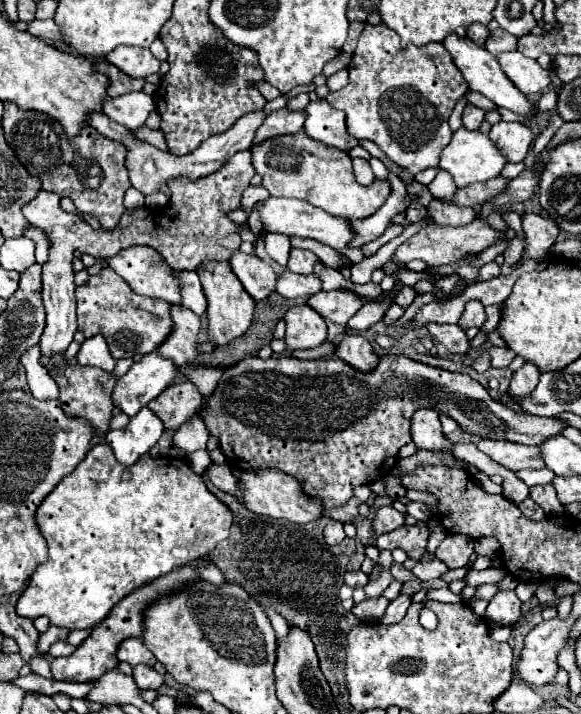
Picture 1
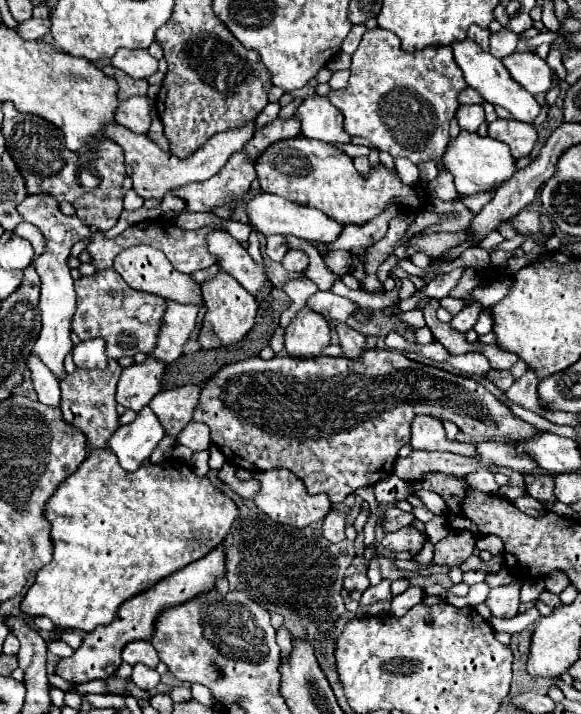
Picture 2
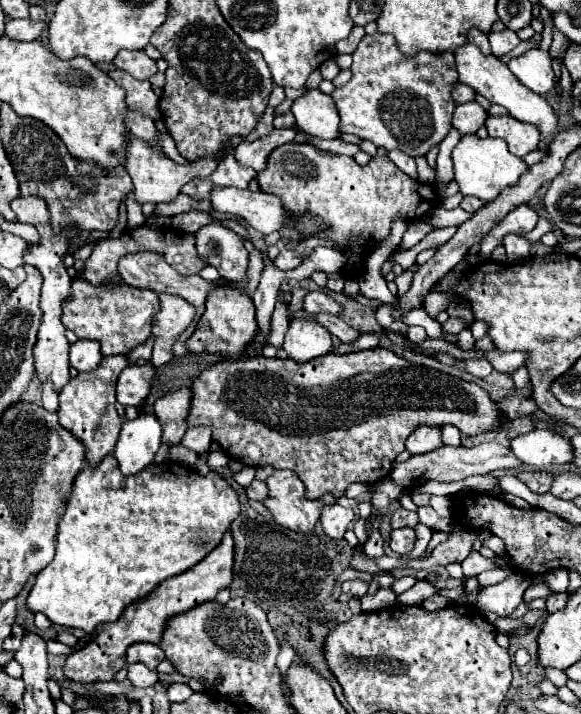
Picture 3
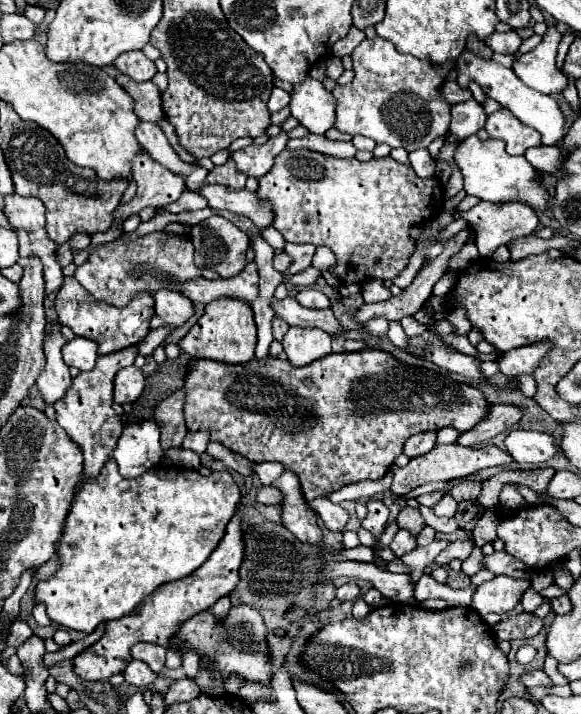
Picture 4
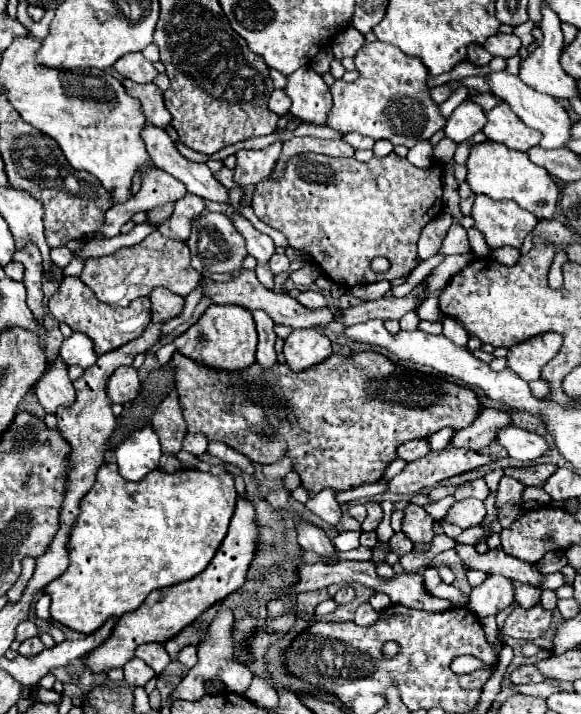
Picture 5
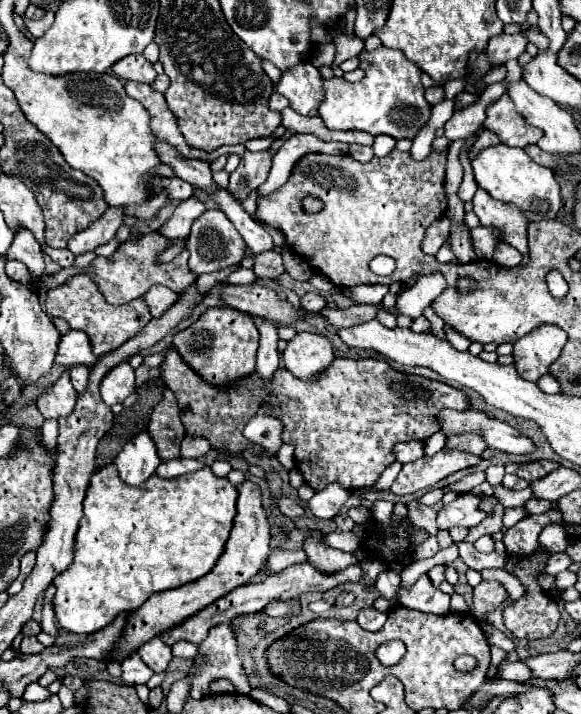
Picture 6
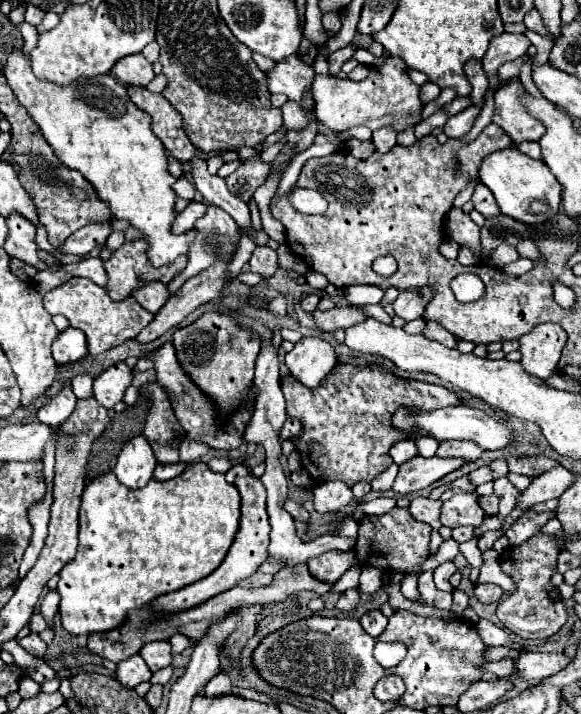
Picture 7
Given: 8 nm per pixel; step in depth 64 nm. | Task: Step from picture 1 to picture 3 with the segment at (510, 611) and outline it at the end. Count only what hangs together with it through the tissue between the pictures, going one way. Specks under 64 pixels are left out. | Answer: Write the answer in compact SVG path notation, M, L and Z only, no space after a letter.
M510 574L504 582L488 586L480 592L478 608L490 610L498 616L510 616L522 602L522 594L528 588L530 580L520 574Z

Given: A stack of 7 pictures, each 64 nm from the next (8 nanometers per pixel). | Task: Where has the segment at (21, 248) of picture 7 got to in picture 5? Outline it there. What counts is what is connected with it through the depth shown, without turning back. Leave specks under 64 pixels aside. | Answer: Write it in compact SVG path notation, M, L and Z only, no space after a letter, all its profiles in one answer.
M34 244L28 248L18 250L14 256L16 262L24 266L24 286L28 292L28 308L32 310L36 322L44 322L44 308L42 308L42 256Z

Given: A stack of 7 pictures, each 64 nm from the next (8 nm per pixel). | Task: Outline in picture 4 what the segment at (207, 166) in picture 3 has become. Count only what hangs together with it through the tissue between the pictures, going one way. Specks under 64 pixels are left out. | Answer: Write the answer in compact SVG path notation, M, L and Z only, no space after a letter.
M140 150L132 158L132 178L136 180L138 186L136 196L128 204L118 206L114 224L128 218L130 214L140 212L146 206L162 208L166 204L172 204L186 190L184 176L174 174L156 160L152 160L152 156L146 150Z

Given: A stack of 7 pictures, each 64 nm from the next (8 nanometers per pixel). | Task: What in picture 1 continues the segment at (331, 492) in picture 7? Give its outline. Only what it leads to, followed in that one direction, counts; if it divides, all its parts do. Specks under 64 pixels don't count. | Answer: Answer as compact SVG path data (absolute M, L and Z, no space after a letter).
M330 520L330 522L326 524L326 528L324 528L324 540L332 546L332 544L340 544L344 538L346 538L346 534L344 534L342 522Z

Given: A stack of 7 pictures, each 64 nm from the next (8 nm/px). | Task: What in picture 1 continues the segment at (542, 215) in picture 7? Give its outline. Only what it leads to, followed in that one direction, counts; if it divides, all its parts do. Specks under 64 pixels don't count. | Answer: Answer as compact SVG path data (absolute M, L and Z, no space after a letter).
M460 128L454 132L450 144L442 150L438 166L440 166L440 170L446 170L452 176L452 180L458 188L462 188L472 182L486 182L490 178L500 176L500 170L504 164L506 164L504 156L500 156L500 150L492 144L492 140L486 134L482 134L480 130L470 132L466 128Z

